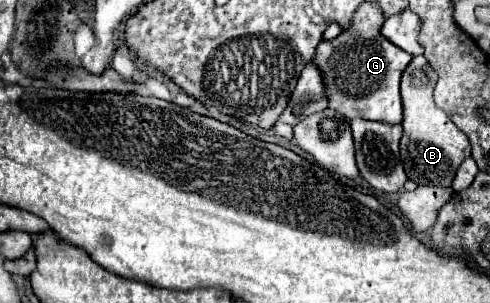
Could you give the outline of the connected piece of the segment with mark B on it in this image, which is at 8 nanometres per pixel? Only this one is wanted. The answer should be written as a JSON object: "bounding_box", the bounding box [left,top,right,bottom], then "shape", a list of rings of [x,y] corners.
{"bounding_box":[400,56,472,186],"shape":[[[424,56],[412,58],[408,68],[402,74],[400,94],[404,106],[404,136],[400,140],[400,156],[404,162],[404,170],[410,180],[416,184],[430,184],[430,186],[450,186],[458,166],[464,158],[470,156],[472,146],[468,136],[458,130],[458,126],[448,118],[444,110],[434,104],[432,90],[436,86],[436,72],[428,64]]]}

